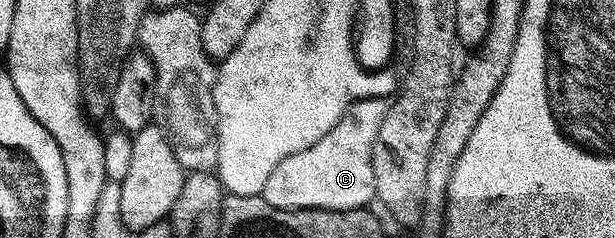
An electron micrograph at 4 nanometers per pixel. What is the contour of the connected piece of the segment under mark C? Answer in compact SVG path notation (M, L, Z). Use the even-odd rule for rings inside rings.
M382 98L356 100L346 113L308 150L292 154L268 174L264 190L260 193L268 206L284 210L293 208L323 208L343 212L349 208L365 208L375 199L372 150L380 134L380 122L388 107Z

